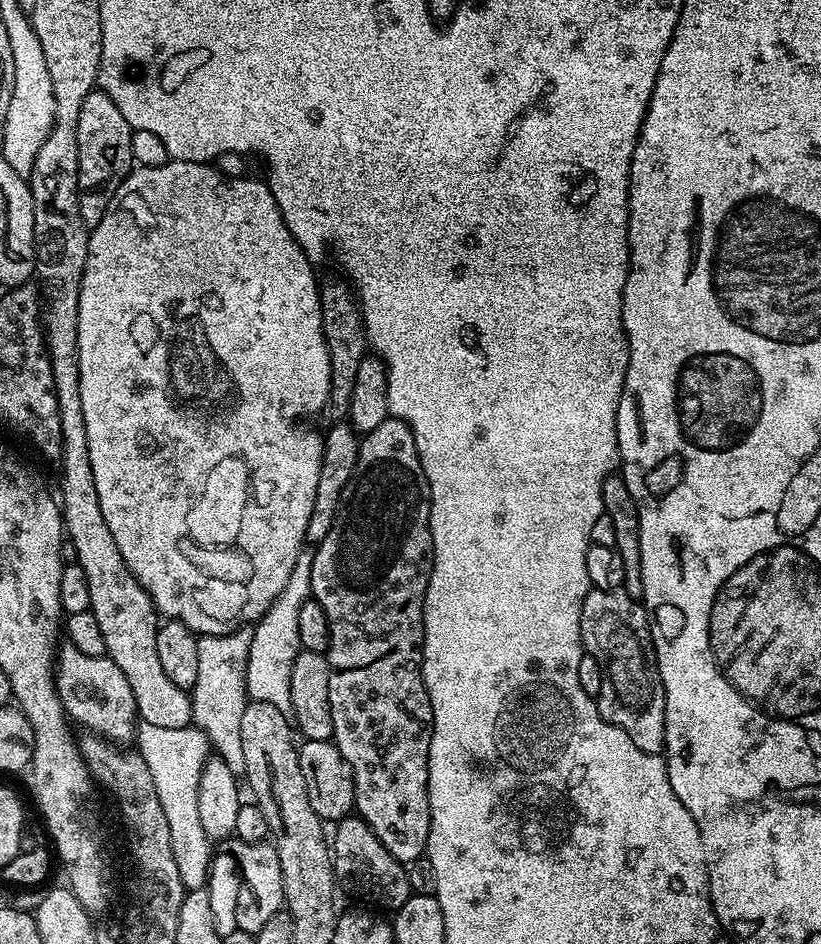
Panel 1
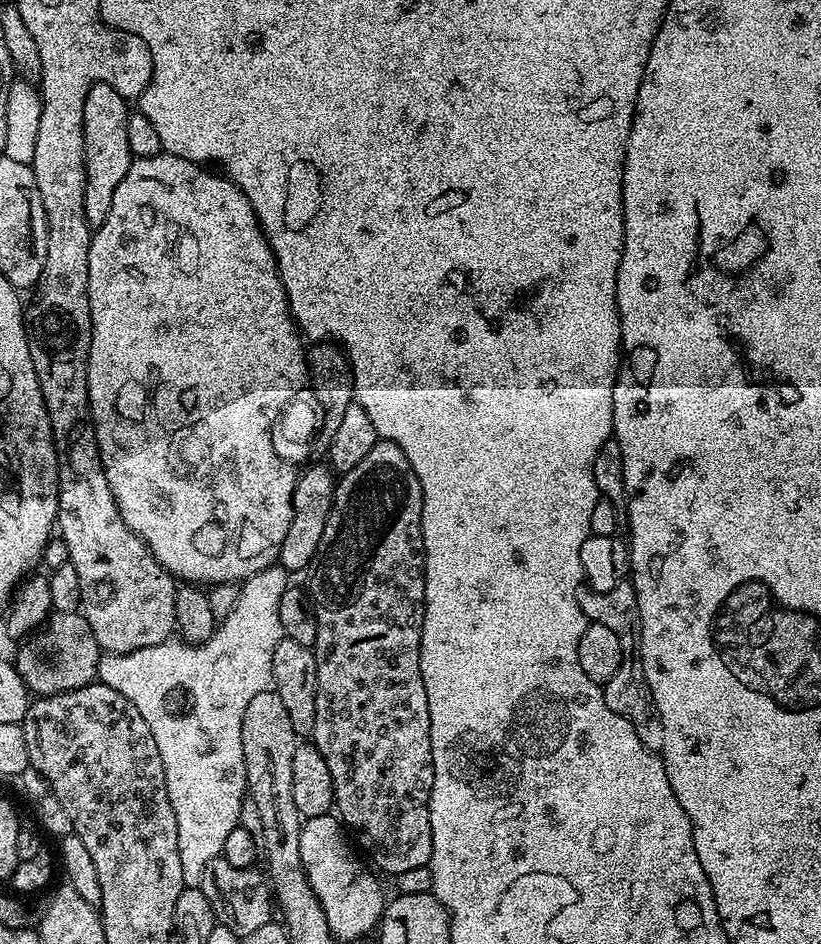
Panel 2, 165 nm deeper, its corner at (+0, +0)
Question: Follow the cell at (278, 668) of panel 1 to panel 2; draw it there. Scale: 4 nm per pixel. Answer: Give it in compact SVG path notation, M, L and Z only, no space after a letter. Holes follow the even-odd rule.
M279 563L271 564L240 584L234 610L230 610L225 620L219 621L215 634L204 644L190 644L173 638L165 644L136 648L132 652L110 652L101 655L98 662L96 675L99 683L110 686L110 690L118 690L127 700L134 702L134 706L138 706L138 714L142 714L146 726L150 726L150 734L154 734L154 743L158 745L158 754L162 754L166 790L178 822L178 858L182 858L185 885L199 885L206 866L220 855L230 830L239 825L242 802L248 790L246 762L242 754L242 718L254 694L262 694L273 687L274 646L285 639L282 618L278 618L278 604L289 586L290 573ZM172 688L185 688L192 699L185 716L168 712L168 695Z

